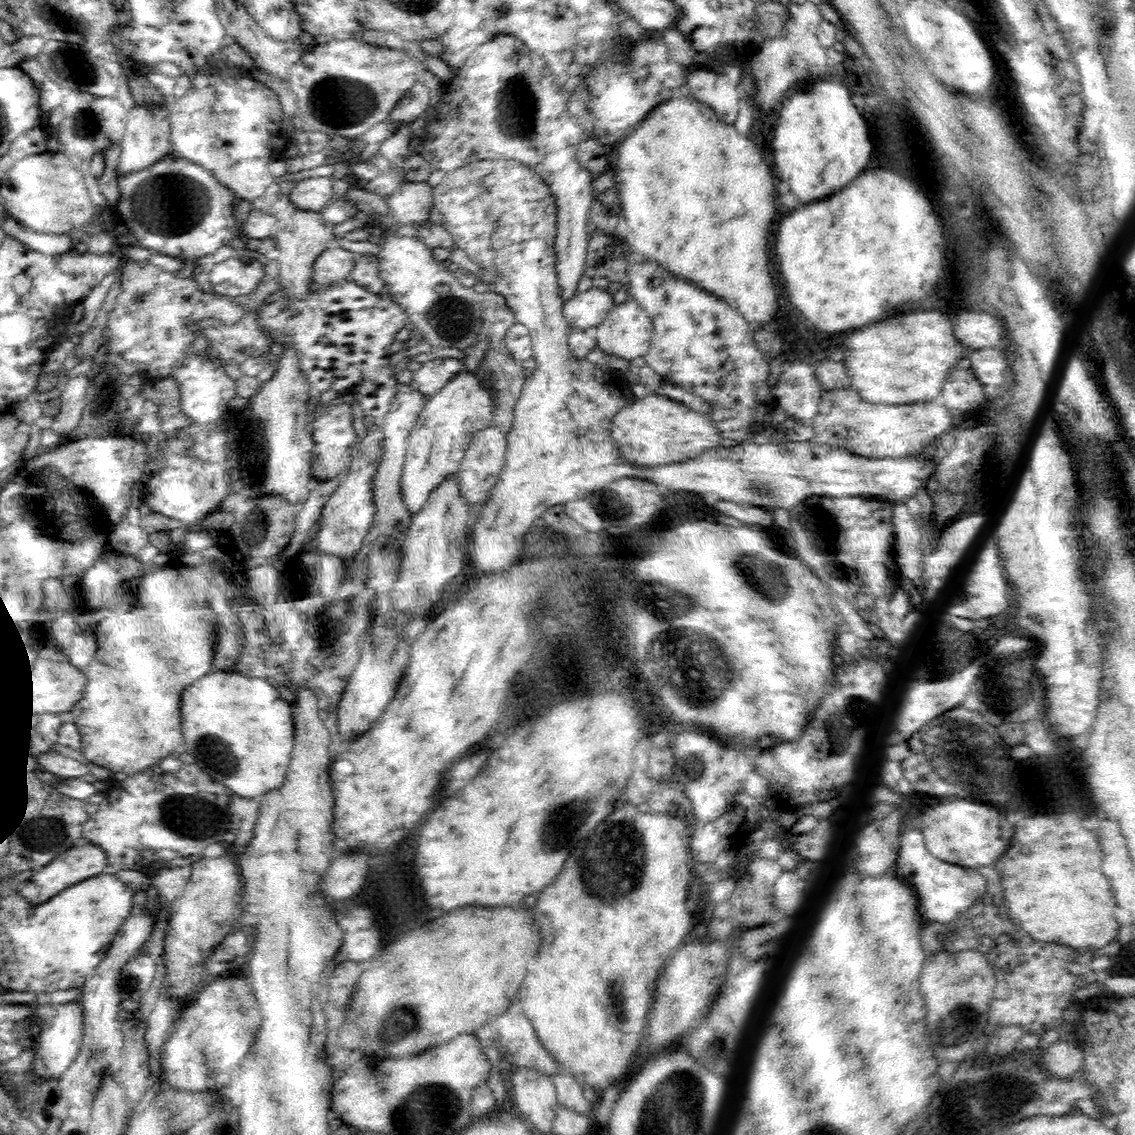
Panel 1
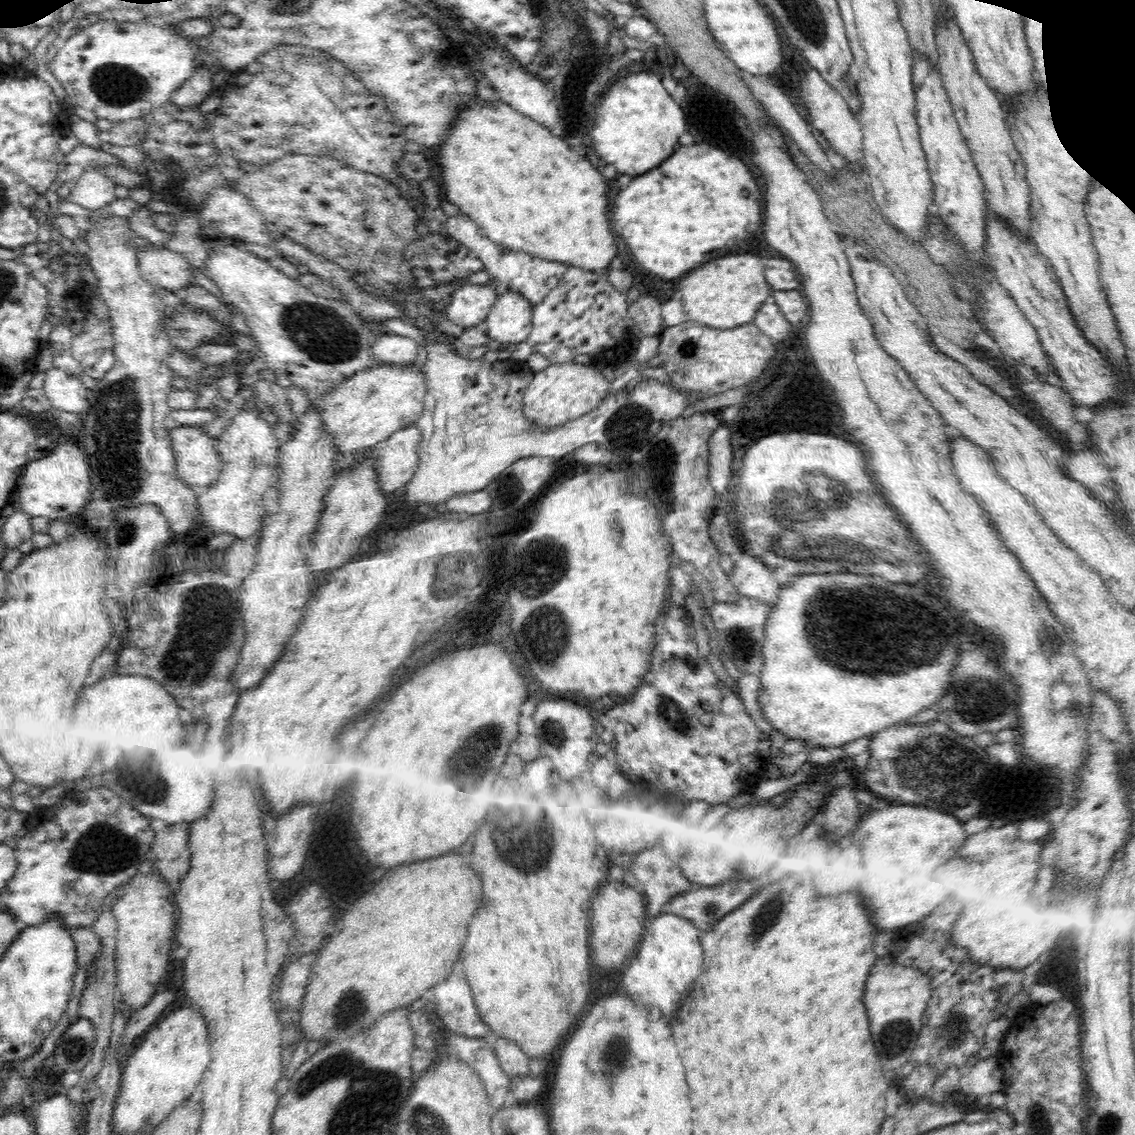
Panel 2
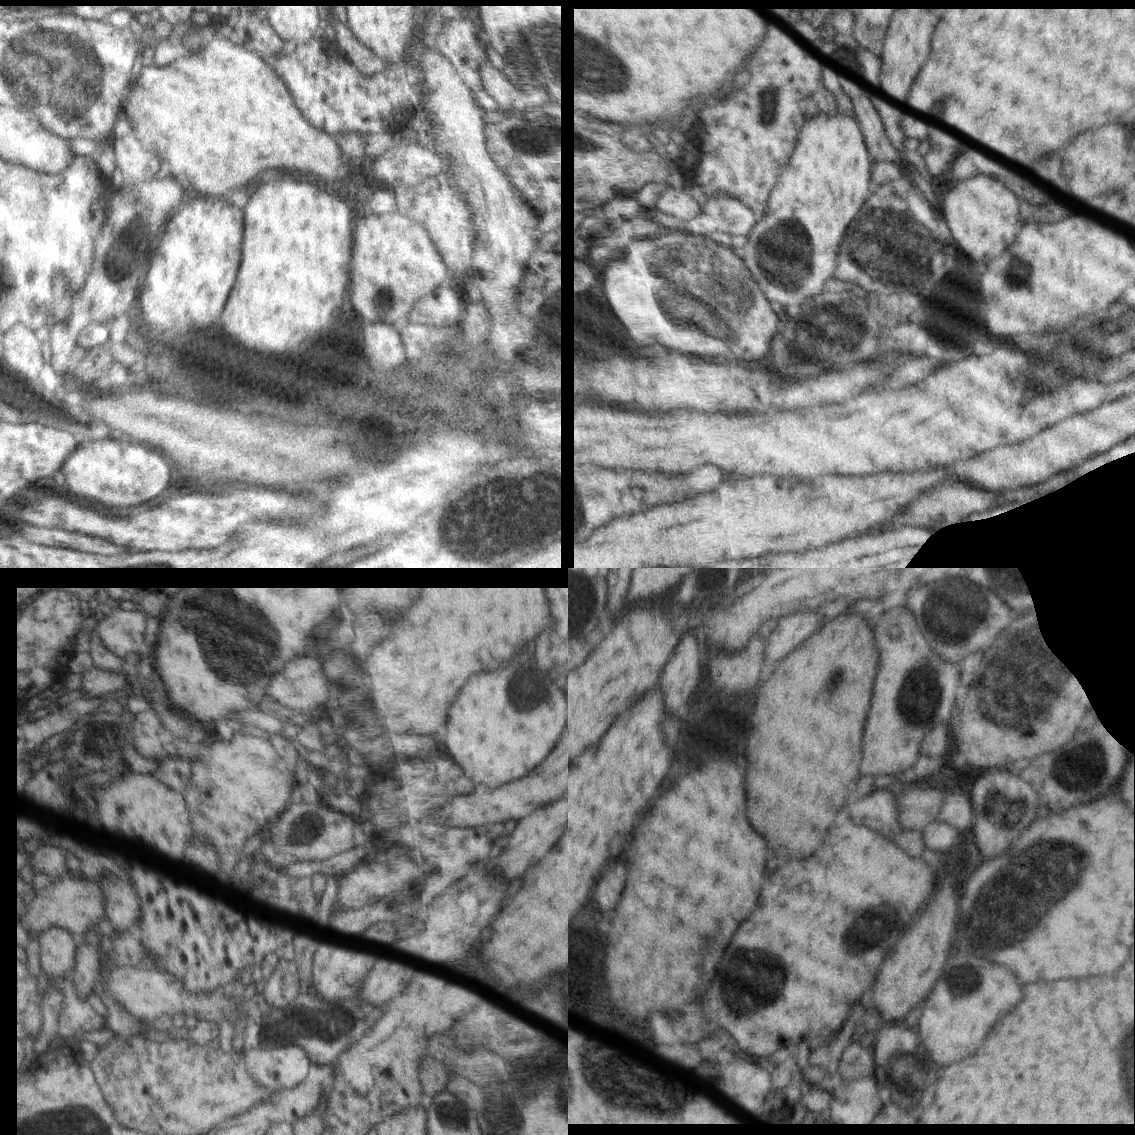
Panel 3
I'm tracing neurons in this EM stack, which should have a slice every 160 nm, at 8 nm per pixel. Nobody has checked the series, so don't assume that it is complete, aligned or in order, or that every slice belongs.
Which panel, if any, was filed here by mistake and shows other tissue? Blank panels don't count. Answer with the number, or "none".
none

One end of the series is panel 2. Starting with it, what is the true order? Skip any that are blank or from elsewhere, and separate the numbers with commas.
2, 1, 3

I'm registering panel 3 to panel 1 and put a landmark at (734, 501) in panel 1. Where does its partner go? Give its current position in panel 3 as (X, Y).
(470, 67)

